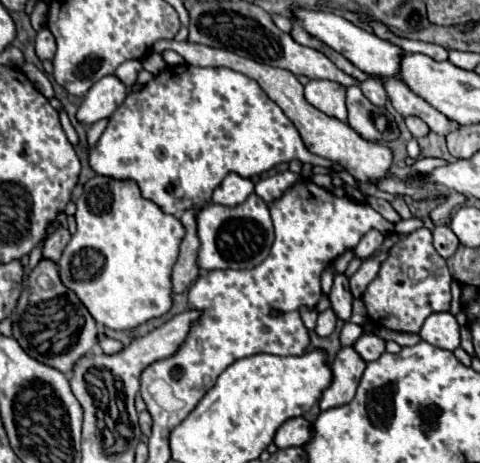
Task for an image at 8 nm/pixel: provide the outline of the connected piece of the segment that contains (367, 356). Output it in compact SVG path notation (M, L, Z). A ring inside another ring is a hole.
M362 335L356 343L354 343L354 349L358 351L358 355L364 359L364 361L376 361L386 349L384 349L384 341L376 335Z

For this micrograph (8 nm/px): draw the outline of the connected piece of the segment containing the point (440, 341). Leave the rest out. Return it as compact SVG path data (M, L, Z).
M436 313L424 321L420 337L446 351L460 347L460 325L452 313Z

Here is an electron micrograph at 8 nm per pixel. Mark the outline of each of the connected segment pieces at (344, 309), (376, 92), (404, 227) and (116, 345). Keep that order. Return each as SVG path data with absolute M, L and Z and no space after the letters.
M344 273L340 275L334 275L334 285L332 285L332 291L330 291L330 303L332 303L332 309L334 313L348 321L348 315L352 313L352 293L350 293L350 287L348 287L348 277Z
M368 79L368 81L360 83L360 89L364 91L364 95L366 95L372 103L376 103L376 105L380 105L380 107L388 101L384 87L380 87L380 83L376 83L374 79Z
M412 217L407 220L402 219L395 225L395 232L399 234L408 234L422 226L423 223L419 218Z
M98 335L98 343L100 343L100 347L102 347L102 351L106 353L106 355L112 355L112 353L118 353L118 351L122 351L124 349L124 345L120 343L120 341L116 341L116 339L110 339L110 337L106 337L106 335Z

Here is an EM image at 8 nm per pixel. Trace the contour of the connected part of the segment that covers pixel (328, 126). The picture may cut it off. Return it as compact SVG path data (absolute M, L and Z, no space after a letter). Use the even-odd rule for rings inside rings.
M156 41L154 43L154 51L162 53L166 49L174 49L176 53L180 53L188 65L198 65L198 67L228 67L232 71L238 71L250 79L254 79L256 83L260 83L262 91L284 111L284 115L294 123L294 127L298 129L306 149L318 157L324 157L328 161L336 161L344 171L348 171L358 183L370 183L372 179L386 179L390 175L390 167L392 167L392 149L386 143L380 141L368 141L364 139L360 133L356 133L346 121L340 121L336 117L328 117L322 111L314 109L306 99L304 99L304 87L302 83L296 79L294 73L286 71L286 69L278 69L278 67L268 67L264 63L256 63L254 59L246 59L240 57L232 51L224 51L224 49L212 49L212 47L204 47L198 43L188 43L188 41Z

